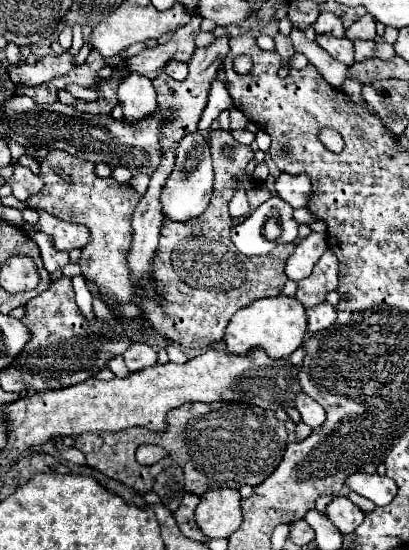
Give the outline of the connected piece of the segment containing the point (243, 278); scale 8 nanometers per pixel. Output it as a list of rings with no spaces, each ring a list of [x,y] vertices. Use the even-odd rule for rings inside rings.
[[[225,129],[209,131],[209,143],[215,171],[211,203],[201,217],[191,219],[185,225],[169,221],[163,223],[153,267],[155,297],[143,295],[141,301],[145,319],[153,325],[153,329],[163,337],[181,343],[183,347],[207,347],[215,341],[221,341],[229,319],[239,309],[251,305],[255,299],[281,295],[283,285],[287,281],[287,253],[285,257],[279,257],[277,253],[269,253],[265,257],[245,257],[237,251],[229,237],[229,229],[241,221],[229,215],[229,201],[237,193],[231,181],[233,177],[239,177],[243,181],[251,211],[255,211],[271,197],[271,191],[263,183],[259,185],[257,181],[247,177],[245,167],[253,159],[251,147],[237,143],[231,131]],[[225,145],[235,149],[235,155],[231,159],[223,157],[221,153],[221,147]],[[185,239],[193,243],[183,243]]]

